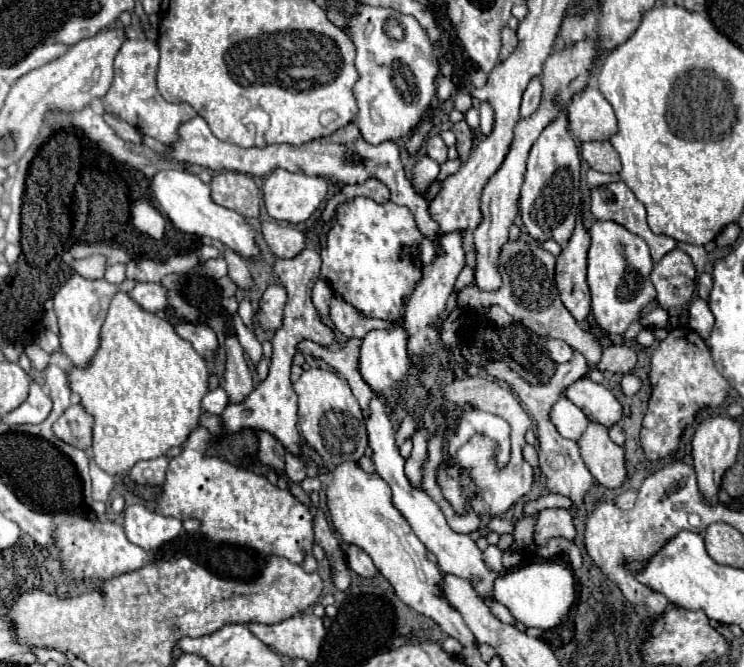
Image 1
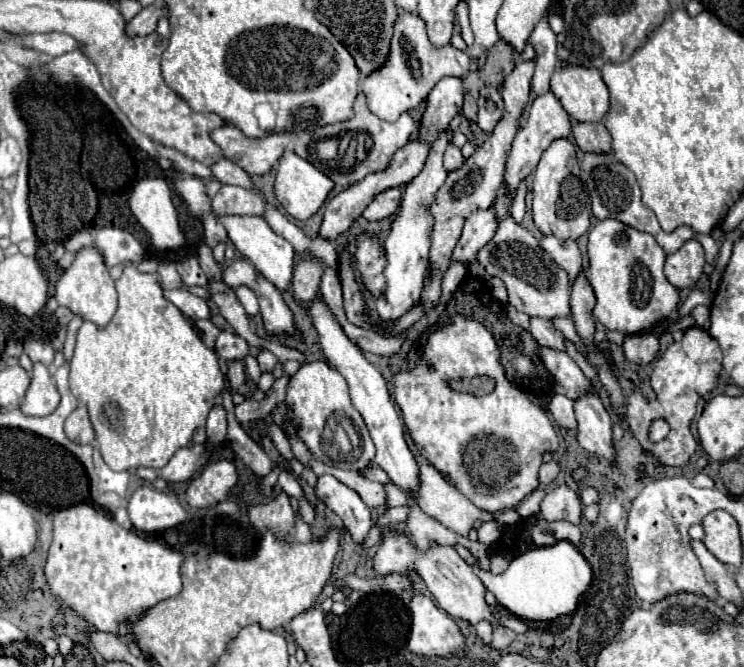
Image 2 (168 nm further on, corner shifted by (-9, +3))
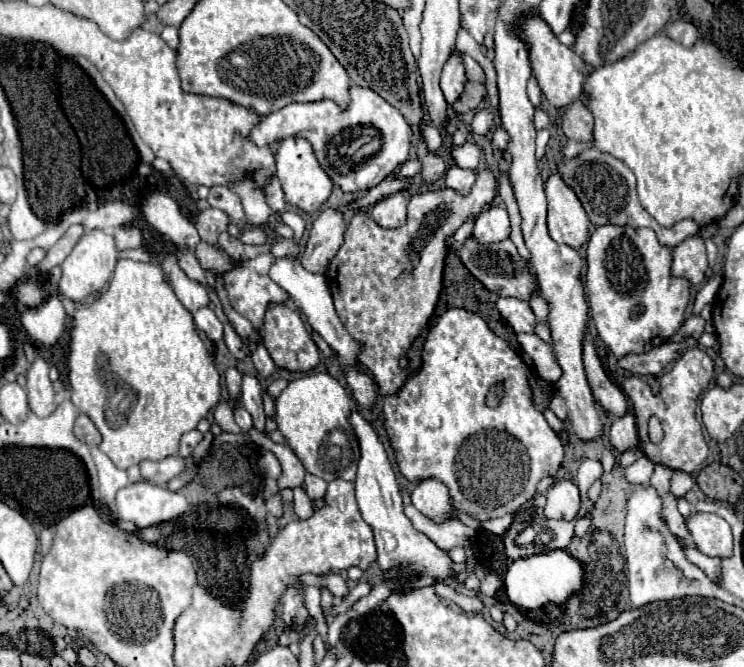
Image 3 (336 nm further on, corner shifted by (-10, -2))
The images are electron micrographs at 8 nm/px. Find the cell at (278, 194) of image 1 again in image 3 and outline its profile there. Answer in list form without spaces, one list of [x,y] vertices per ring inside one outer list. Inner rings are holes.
[[[300,137],[282,139],[276,151],[276,169],[278,169],[276,177],[282,183],[286,201],[302,211],[308,211],[308,213],[316,211],[332,191],[332,181],[326,175],[326,171],[320,167],[308,139],[300,139]]]

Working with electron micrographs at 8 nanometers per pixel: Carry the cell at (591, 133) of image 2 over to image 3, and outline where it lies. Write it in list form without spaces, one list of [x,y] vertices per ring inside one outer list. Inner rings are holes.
[[[574,99],[572,105],[562,115],[562,131],[568,139],[576,141],[592,141],[594,119],[582,99]]]

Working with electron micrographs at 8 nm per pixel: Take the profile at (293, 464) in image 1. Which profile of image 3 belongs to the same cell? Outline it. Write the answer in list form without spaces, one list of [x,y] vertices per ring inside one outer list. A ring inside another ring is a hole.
[[[306,473],[304,491],[308,493],[308,497],[310,497],[312,501],[316,501],[316,499],[322,499],[322,497],[324,497],[324,493],[326,493],[326,487],[328,487],[328,483],[326,483],[324,479],[320,479],[320,477],[316,477],[316,475],[310,475],[310,473]]]

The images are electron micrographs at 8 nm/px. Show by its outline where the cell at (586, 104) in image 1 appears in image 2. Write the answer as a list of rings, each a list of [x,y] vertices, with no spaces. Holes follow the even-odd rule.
[[[559,64],[551,92],[577,122],[603,122],[609,110],[609,90],[597,68]]]

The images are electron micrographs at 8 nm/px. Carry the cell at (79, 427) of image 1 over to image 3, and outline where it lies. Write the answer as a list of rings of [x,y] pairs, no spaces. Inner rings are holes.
[[[84,413],[76,419],[74,435],[76,435],[82,443],[88,443],[88,445],[92,445],[92,447],[96,447],[96,445],[102,441],[100,431],[98,431],[98,429],[96,429],[96,425],[90,421],[90,417],[88,417],[88,415],[84,415]]]

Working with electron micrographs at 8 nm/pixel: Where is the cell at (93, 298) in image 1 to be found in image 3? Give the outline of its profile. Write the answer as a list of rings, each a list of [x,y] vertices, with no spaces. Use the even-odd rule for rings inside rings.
[[[102,229],[86,231],[78,239],[76,247],[72,249],[72,253],[60,265],[62,267],[62,279],[60,279],[60,285],[58,285],[60,291],[72,301],[82,301],[82,299],[86,299],[90,295],[96,295],[110,281],[112,271],[114,271],[116,261],[118,261],[118,255],[120,255],[120,251],[116,249],[114,237],[106,235]]]

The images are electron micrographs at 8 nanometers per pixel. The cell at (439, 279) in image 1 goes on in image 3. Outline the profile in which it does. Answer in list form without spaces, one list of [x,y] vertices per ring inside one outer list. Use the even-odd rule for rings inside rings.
[[[488,207],[474,225],[472,237],[480,243],[504,241],[510,235],[510,219],[506,209],[502,207]]]

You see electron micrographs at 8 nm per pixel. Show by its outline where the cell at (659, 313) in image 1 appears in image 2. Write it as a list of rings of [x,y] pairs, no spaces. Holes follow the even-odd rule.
[[[695,306],[691,310],[691,316],[693,316],[697,326],[701,326],[703,330],[709,328],[709,306]]]

